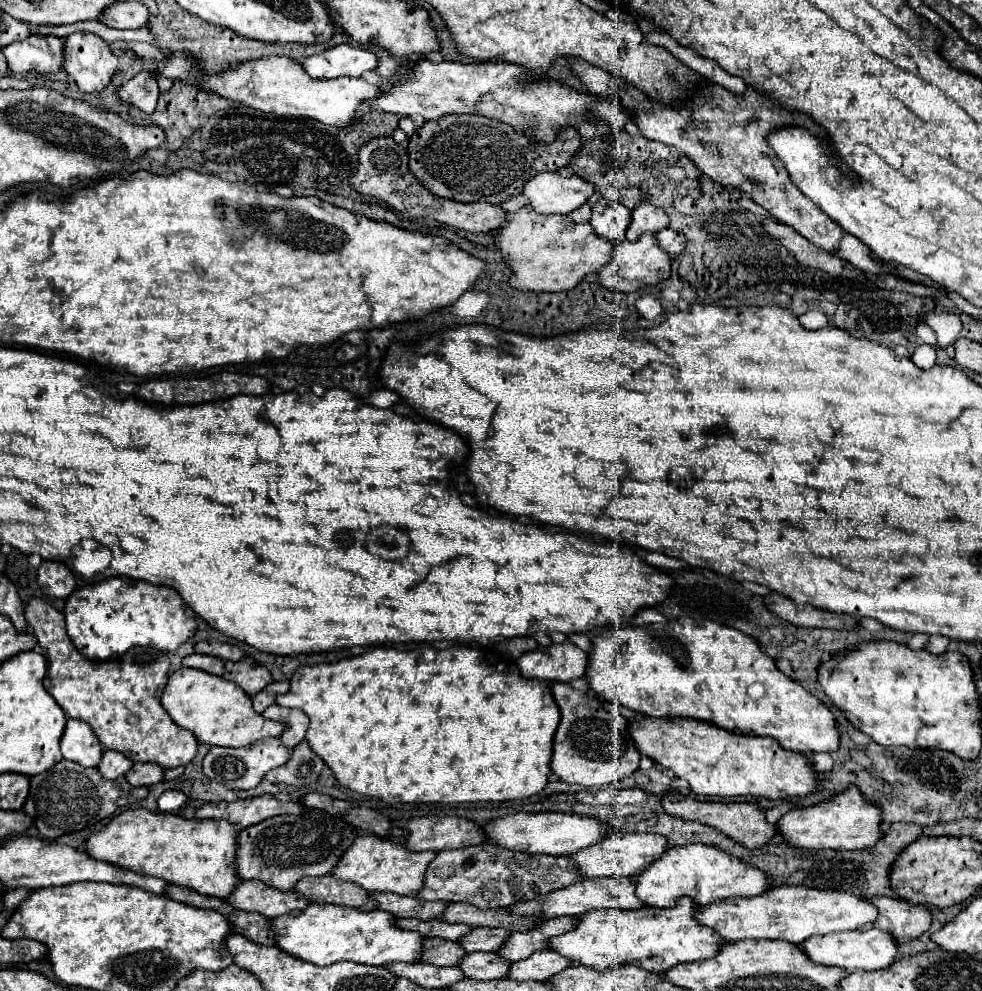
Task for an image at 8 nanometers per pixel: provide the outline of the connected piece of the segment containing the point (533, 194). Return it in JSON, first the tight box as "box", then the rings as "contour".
{"box":[524,172,592,214],"contour":[[[558,172],[536,174],[524,186],[524,196],[528,196],[530,206],[542,214],[570,214],[580,208],[592,194],[592,182],[580,176],[562,178]]]}

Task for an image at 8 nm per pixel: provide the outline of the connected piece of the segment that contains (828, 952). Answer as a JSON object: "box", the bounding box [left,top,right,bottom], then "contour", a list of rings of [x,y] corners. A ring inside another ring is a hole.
{"box":[802,928,898,972],"contour":[[[878,928],[870,930],[850,930],[850,932],[836,932],[836,934],[824,934],[824,936],[812,936],[808,942],[802,944],[804,952],[818,964],[826,966],[840,966],[848,972],[854,970],[882,970],[894,964],[898,956],[898,942],[896,938]]]}

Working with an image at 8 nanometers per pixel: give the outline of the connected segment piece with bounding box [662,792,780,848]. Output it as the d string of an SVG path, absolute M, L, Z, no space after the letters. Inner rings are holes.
M668 792L662 798L664 810L672 816L680 816L684 820L698 820L702 824L714 826L718 830L724 830L724 834L728 834L730 838L742 842L748 848L760 848L764 844L768 844L774 836L778 836L778 826L770 824L766 820L764 808L760 804L750 804L750 802L706 802L706 800L696 800L692 796L678 796L678 792Z

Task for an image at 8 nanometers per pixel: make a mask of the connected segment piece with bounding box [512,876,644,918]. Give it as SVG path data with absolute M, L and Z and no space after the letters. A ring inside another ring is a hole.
M584 878L574 882L574 886L568 886L564 890L556 890L546 894L542 900L530 900L530 902L520 902L512 908L514 914L536 914L538 902L542 906L542 912L546 918L552 916L580 916L588 910L594 908L626 908L626 910L638 910L644 906L644 902L636 896L634 892L634 878Z

